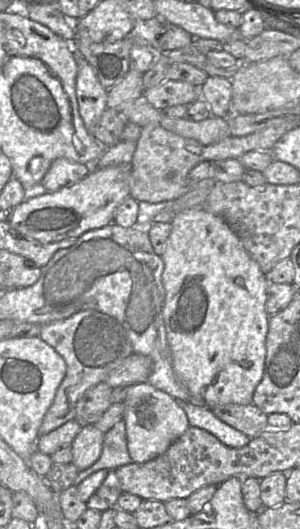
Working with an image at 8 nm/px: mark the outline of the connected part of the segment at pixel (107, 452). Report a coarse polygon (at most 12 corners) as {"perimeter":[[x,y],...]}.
{"perimeter":[[118,421],[104,434],[99,459],[80,471],[72,486],[103,469],[132,463],[126,425]]}

